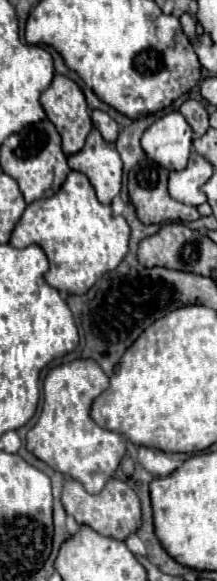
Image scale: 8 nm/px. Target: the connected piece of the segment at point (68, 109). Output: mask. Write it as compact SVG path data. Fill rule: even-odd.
M55 74L51 86L41 94L39 102L47 118L57 126L57 132L61 134L65 154L69 156L79 152L93 126L81 88L73 80Z

